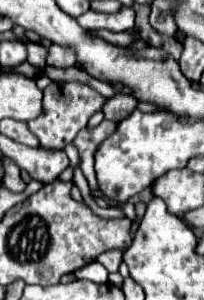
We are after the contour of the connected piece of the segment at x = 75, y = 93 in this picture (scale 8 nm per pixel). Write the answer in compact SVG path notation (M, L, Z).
M54 81L52 85L48 85L44 89L42 115L38 115L36 119L30 119L28 129L38 137L40 147L44 147L44 149L64 149L68 143L74 141L78 131L88 125L88 119L96 111L102 109L104 101L106 99L88 85L82 85L82 83L76 83L76 81L68 81L68 83Z

